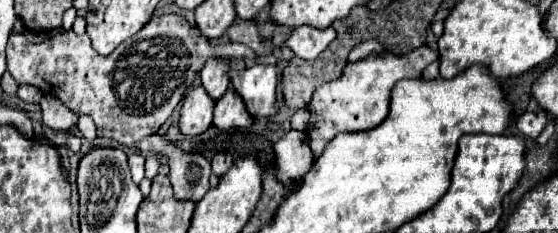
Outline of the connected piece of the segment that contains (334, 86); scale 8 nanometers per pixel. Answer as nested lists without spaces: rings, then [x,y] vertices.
[[[392,52],[368,54],[366,58],[348,64],[340,78],[322,84],[308,106],[310,124],[308,124],[308,142],[314,156],[324,152],[324,146],[338,132],[358,132],[370,130],[382,124],[390,112],[390,92],[396,82],[404,78],[420,78],[422,70],[438,60],[438,52],[408,52],[404,56],[394,56]]]

